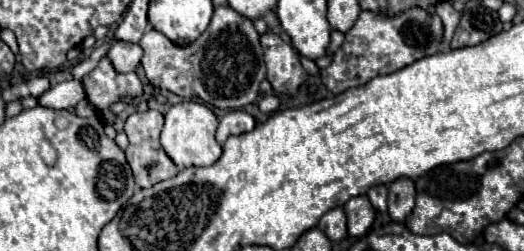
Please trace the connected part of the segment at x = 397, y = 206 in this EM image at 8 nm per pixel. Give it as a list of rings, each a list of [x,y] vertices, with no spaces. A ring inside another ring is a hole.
[[[398,179],[388,185],[388,213],[392,221],[404,223],[406,217],[414,209],[414,197],[416,197],[416,187],[412,179]]]

